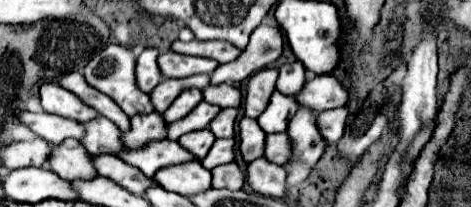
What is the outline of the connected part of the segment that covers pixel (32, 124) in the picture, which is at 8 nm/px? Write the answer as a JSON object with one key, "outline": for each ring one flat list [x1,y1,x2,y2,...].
{"outline":[[21,111,19,119,31,131,35,131,39,137,49,141,51,145,59,145,59,143,63,143,69,137,73,137,73,139,81,139,83,137,83,123,71,121,71,119,63,119,59,115]]}

